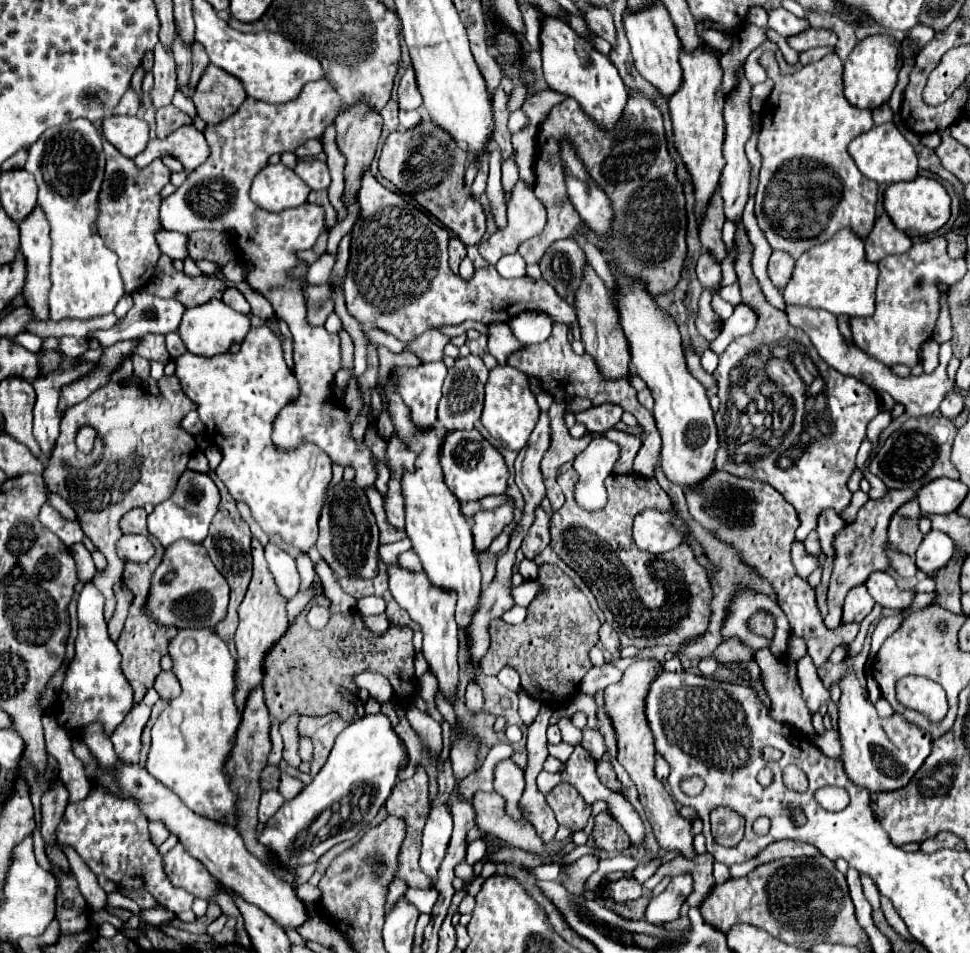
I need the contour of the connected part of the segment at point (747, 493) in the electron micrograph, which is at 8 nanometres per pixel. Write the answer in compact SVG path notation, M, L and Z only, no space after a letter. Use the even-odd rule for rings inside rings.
M716 470L708 480L704 480L704 484L686 490L686 500L694 520L698 520L718 540L728 542L740 550L744 554L744 562L754 566L772 584L778 596L778 604L792 626L792 634L806 642L808 654L812 656L818 670L824 668L836 646L856 638L858 624L842 624L836 630L826 628L816 606L814 588L796 576L790 562L790 548L800 520L796 516L796 508L792 508L792 504L788 504L780 492L776 492L770 484L758 480L740 480L728 472Z

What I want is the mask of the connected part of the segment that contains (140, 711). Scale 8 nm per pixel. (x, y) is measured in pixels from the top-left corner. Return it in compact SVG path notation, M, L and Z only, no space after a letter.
M144 702L134 704L128 716L124 718L124 724L120 724L116 732L110 736L118 760L128 764L138 764L140 750L142 750L140 736L148 718L150 718L150 708Z

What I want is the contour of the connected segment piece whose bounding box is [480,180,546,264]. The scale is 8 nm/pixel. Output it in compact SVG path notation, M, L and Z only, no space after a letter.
M518 180L512 188L508 202L508 226L504 230L494 232L486 242L480 244L480 254L496 264L504 254L512 254L518 250L520 242L536 236L546 226L546 208L534 196L532 184Z

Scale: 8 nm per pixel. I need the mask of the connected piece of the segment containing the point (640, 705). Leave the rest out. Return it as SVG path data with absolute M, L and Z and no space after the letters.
M640 658L634 660L622 680L618 684L610 684L604 690L604 700L606 700L606 710L608 716L612 718L616 736L618 736L618 760L634 780L640 792L640 802L644 806L646 818L650 820L654 834L658 838L660 848L664 850L680 850L686 858L694 856L692 848L692 832L690 832L690 822L684 820L678 814L678 808L672 800L672 796L666 792L664 784L656 778L654 774L654 756L656 756L656 746L652 744L652 730L648 728L648 720L644 716L644 696L648 696L648 684L660 676L662 666L654 658Z

